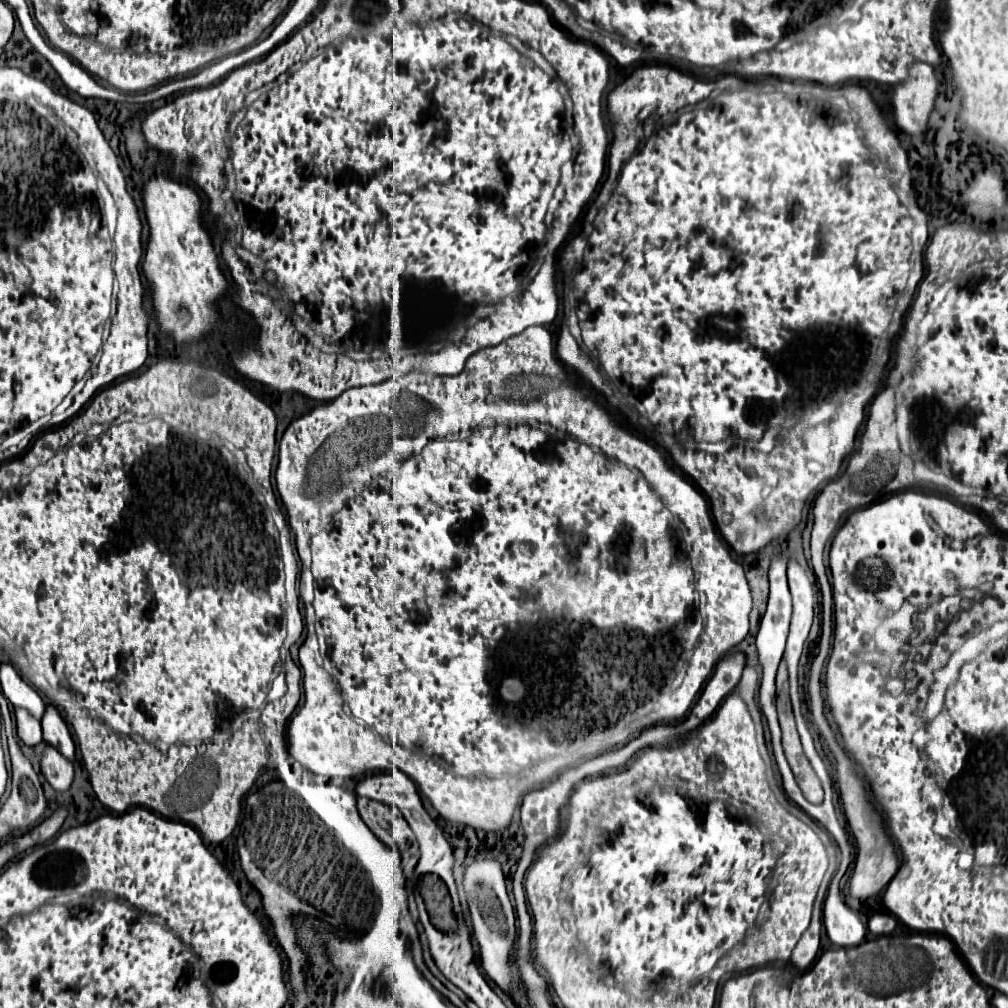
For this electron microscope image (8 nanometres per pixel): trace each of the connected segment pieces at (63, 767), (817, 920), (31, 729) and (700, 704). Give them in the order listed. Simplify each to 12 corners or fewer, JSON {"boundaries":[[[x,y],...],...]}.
{"boundaries":[[[48,746],[42,774],[56,792],[66,792],[74,770],[56,748]],[[822,882],[812,926],[790,956],[790,966],[806,970],[820,948],[822,906],[828,884]],[[16,710],[16,732],[26,746],[42,742],[42,728],[26,710]],[[742,652],[718,662],[694,706],[704,722],[736,688]]]}

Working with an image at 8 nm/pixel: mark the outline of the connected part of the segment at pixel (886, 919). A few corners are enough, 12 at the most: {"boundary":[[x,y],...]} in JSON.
{"boundary":[[874,914],[868,930],[876,936],[892,934],[896,920],[888,914]]}

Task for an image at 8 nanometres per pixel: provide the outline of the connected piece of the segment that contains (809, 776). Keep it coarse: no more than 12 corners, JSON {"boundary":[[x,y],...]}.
{"boundary":[[788,668],[776,676],[782,746],[806,800],[820,804],[822,784],[804,756],[792,704]]}

